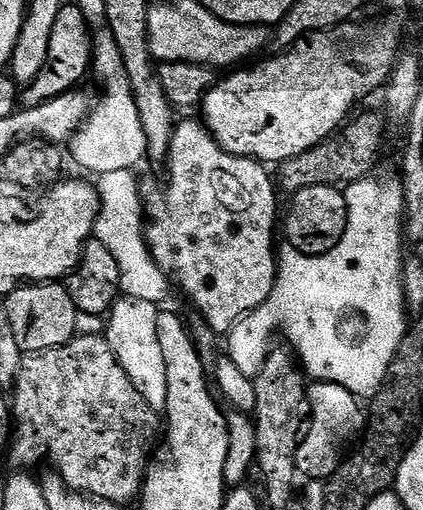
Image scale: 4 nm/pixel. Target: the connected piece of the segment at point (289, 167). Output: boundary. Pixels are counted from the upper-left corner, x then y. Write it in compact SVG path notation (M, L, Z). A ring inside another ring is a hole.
M356 114L350 120L349 126L346 128L346 131L348 130L347 136L344 139L335 137L324 139L313 149L309 149L297 157L286 159L284 163L278 164L278 190L280 192L294 193L313 185L339 187L349 183L358 183L360 179L368 178L374 172L371 170L378 165L379 154L383 151L384 116L382 114L380 114L381 116L358 115Z

